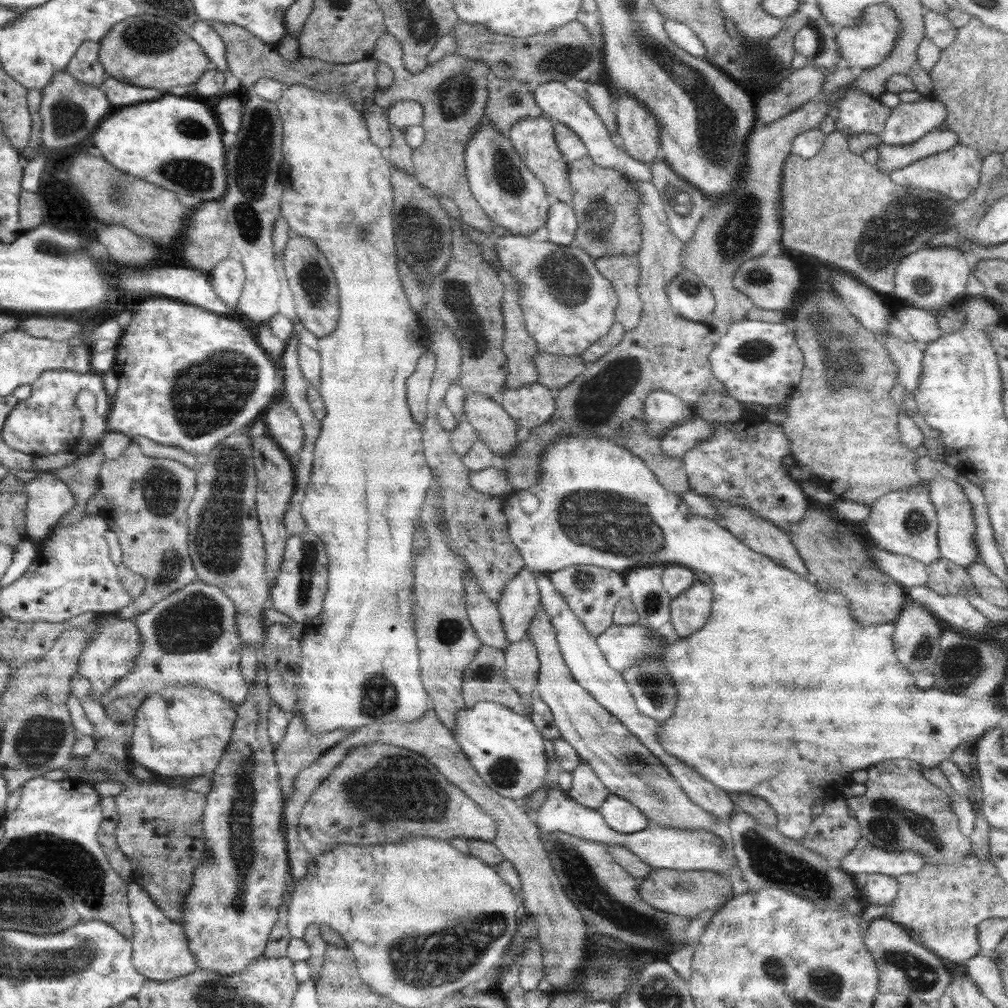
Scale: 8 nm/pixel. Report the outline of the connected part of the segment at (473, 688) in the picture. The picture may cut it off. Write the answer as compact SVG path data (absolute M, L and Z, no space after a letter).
M488 645L478 649L464 672L461 695L468 708L485 701L502 704L514 713L529 712L529 706L506 680L505 651Z

